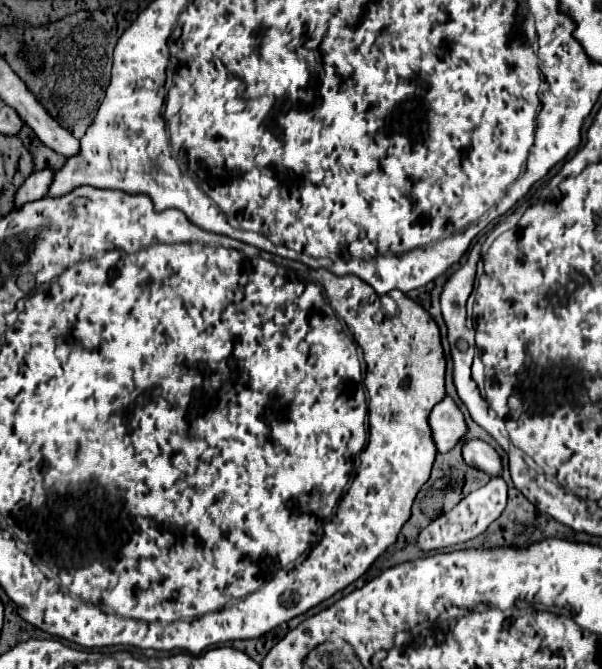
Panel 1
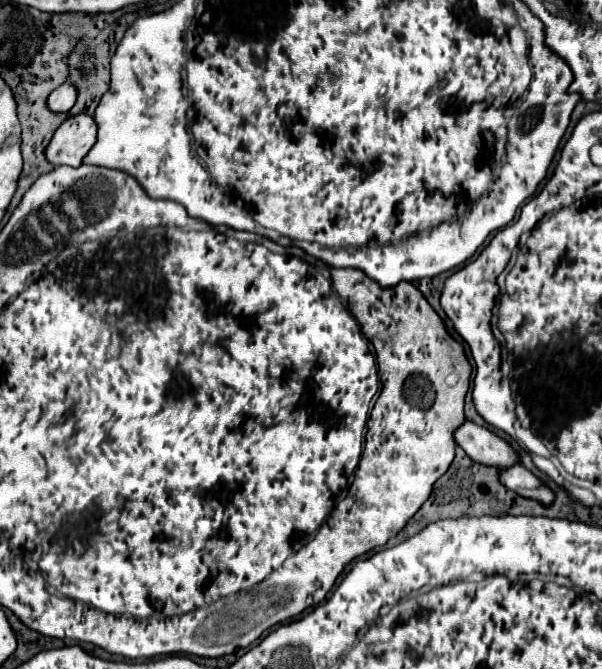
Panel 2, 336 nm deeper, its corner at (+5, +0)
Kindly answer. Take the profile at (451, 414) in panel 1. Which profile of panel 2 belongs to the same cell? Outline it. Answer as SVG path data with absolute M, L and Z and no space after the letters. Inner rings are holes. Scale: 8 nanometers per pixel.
M466 421L456 429L456 443L468 453L468 457L482 465L492 465L496 469L508 469L520 463L520 455L502 437L494 435L486 427L478 427Z

